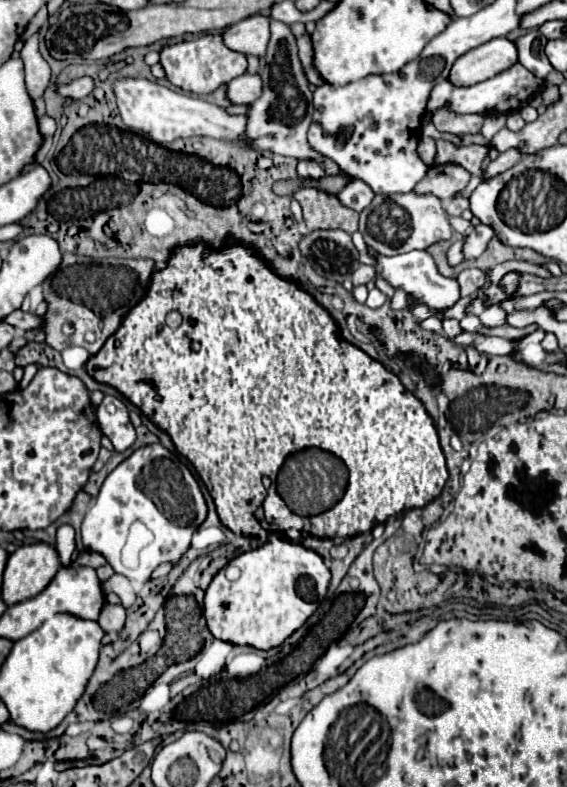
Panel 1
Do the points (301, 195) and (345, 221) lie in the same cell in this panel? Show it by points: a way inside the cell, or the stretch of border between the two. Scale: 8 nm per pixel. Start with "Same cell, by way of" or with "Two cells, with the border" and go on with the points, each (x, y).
Same cell, by way of (311, 197)

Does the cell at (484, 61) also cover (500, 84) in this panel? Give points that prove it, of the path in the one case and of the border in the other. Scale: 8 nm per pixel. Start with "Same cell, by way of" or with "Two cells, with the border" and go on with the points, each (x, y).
Two cells, with the border (447, 75), (450, 82), (453, 82), (456, 86), (473, 86), (478, 84), (478, 82), (489, 80), (496, 74), (508, 70), (510, 66), (519, 63)

